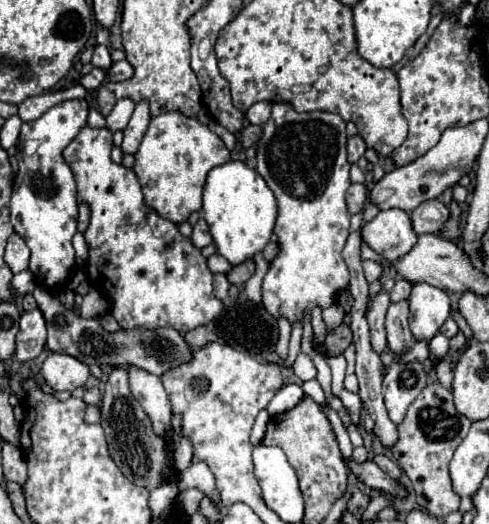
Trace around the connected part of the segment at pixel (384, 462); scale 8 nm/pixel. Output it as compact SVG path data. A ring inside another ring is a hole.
M377 455L377 457L373 457L373 461L393 479L393 481L399 481L399 477L401 477L401 469L397 467L397 463L395 461L391 461L389 457L385 457L385 455Z

